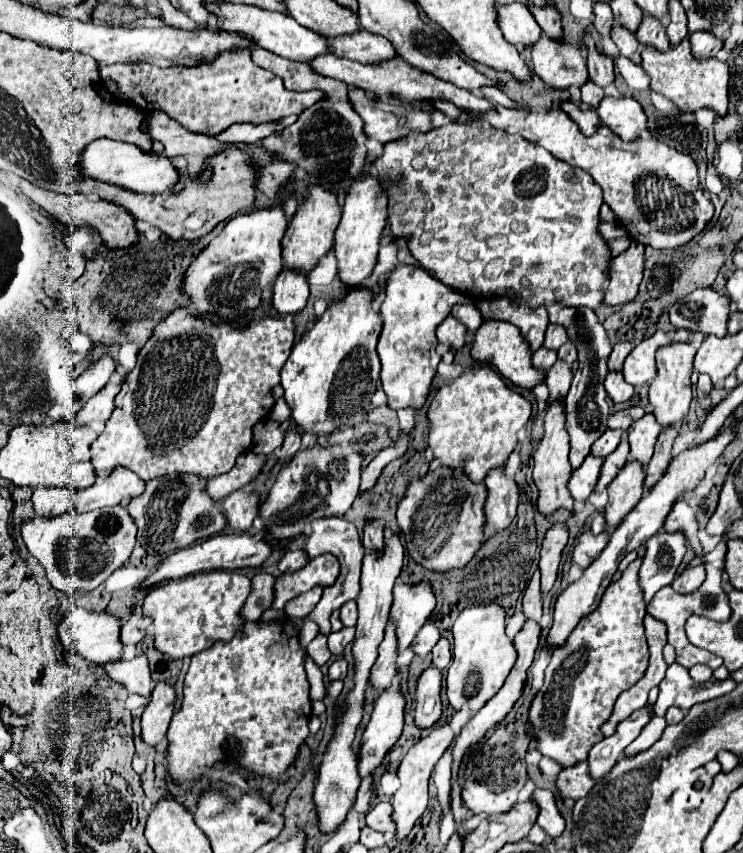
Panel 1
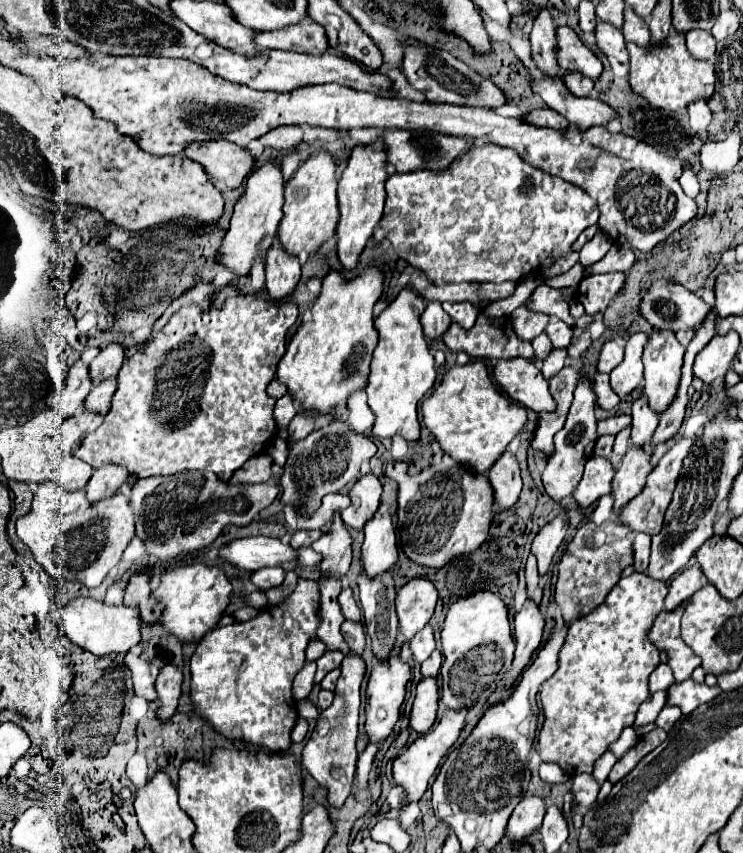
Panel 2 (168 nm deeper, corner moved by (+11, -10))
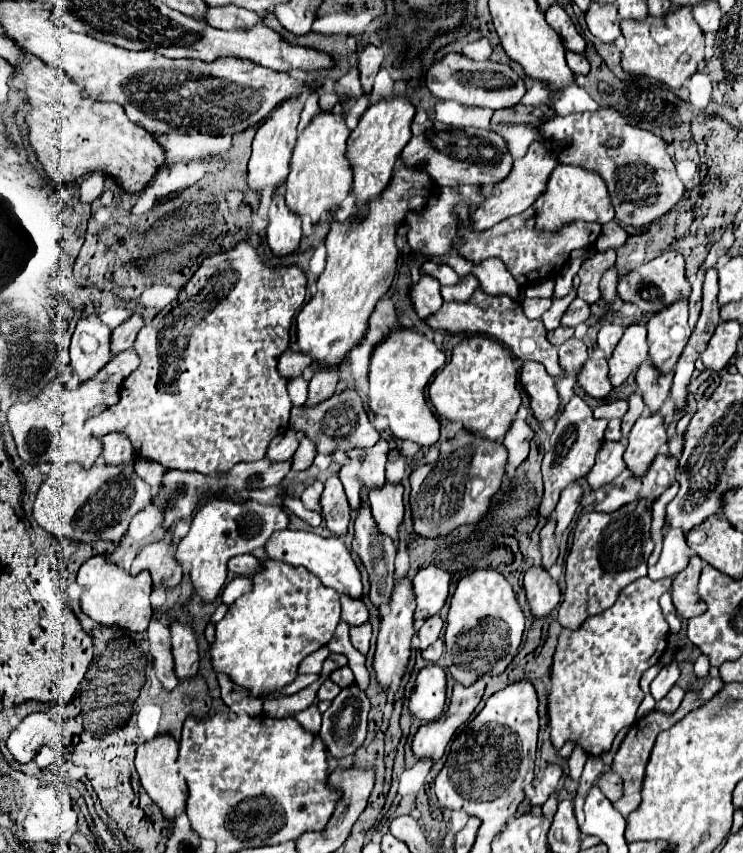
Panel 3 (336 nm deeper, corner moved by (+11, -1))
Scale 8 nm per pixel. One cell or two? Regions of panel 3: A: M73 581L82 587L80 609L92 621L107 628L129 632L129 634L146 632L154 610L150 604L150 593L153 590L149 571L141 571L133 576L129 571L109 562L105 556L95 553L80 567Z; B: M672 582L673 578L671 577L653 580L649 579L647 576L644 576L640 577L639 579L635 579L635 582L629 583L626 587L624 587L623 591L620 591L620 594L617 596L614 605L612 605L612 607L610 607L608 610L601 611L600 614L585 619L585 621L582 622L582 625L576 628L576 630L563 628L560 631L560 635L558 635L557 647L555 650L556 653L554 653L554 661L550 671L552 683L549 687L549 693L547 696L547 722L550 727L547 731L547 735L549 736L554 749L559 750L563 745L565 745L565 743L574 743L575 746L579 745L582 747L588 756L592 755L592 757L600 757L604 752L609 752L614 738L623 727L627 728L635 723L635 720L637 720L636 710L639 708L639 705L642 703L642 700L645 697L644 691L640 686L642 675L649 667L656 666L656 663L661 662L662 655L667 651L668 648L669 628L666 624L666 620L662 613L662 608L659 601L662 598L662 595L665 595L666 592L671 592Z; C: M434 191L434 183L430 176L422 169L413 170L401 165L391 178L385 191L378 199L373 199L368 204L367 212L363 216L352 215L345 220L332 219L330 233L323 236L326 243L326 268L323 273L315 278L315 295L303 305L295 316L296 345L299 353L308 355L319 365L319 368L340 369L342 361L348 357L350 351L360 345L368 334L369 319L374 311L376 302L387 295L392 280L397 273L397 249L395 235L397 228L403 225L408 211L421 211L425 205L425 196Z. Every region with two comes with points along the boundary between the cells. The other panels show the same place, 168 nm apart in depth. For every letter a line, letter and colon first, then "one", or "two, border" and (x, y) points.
A: one
B: one
C: one

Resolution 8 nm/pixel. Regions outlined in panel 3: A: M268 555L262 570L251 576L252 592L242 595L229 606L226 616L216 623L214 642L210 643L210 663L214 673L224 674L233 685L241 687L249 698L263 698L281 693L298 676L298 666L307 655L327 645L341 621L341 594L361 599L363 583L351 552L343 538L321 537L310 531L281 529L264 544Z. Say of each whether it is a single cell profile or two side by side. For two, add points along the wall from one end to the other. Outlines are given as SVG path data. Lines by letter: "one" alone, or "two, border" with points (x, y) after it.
A: two, border (268, 559), (305, 566), (325, 586), (340, 594)

